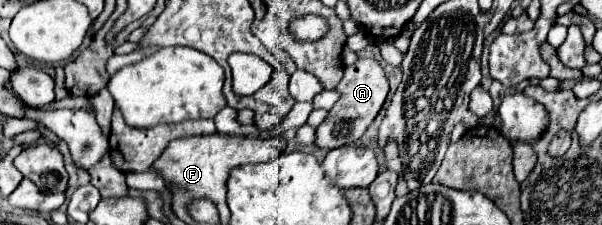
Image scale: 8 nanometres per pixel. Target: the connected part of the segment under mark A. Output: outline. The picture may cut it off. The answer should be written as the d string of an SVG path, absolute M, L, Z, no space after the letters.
M364 58L352 66L344 68L344 78L338 82L336 92L340 92L340 100L328 112L328 118L316 130L316 146L318 148L340 148L354 144L374 122L378 116L386 96L388 96L388 78L382 66L376 60Z

